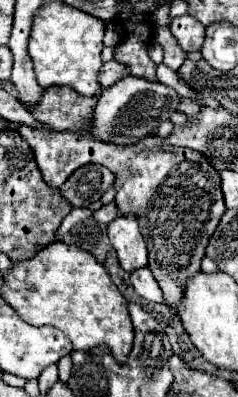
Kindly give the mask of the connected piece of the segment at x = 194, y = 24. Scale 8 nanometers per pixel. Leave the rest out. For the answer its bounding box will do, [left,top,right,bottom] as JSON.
[169,16,205,52]

